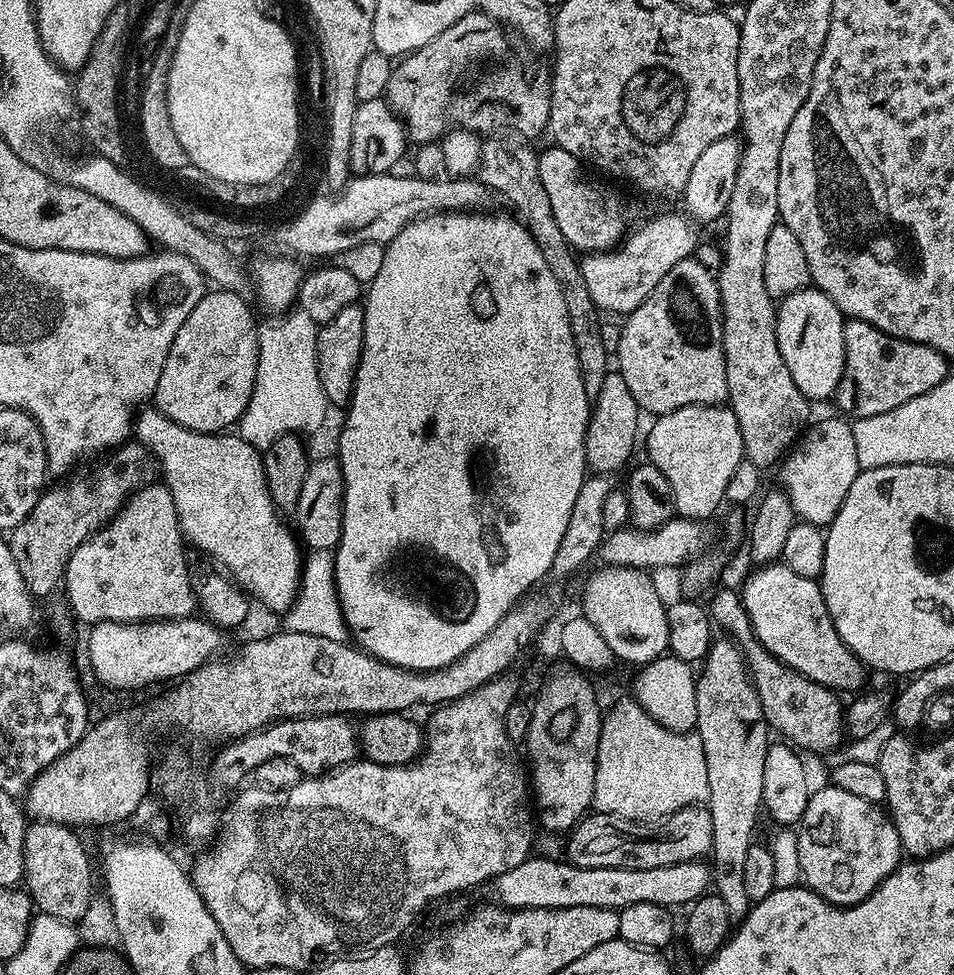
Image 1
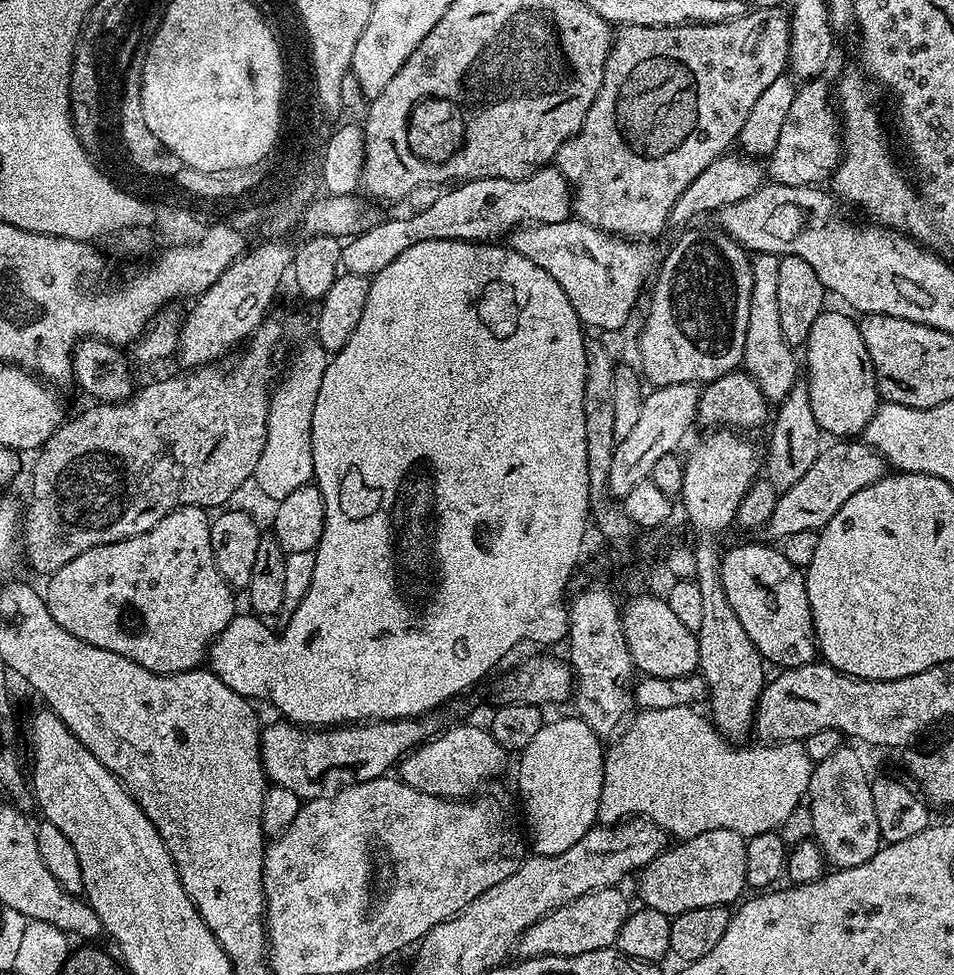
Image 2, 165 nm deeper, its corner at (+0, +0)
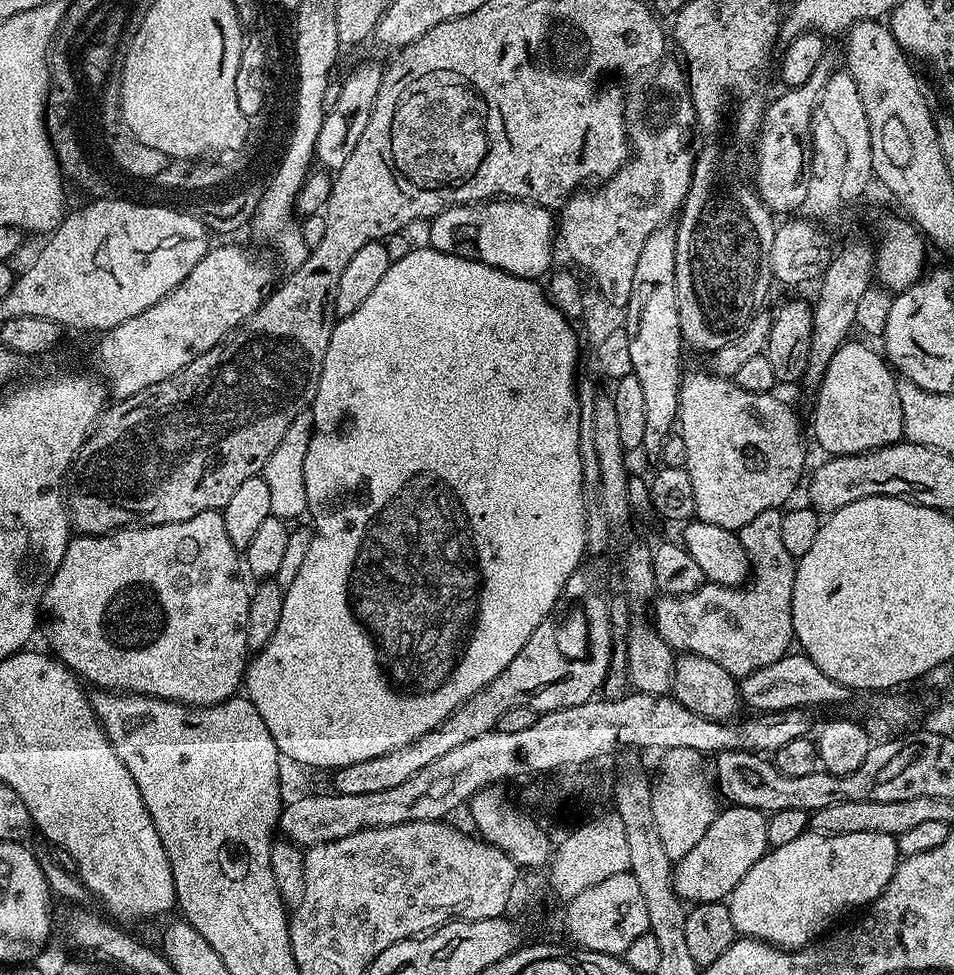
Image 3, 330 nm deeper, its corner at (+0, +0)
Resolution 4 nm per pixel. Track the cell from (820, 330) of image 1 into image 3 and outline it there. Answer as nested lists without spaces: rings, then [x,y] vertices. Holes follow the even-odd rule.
[[[845,342],[834,358],[830,358],[830,366],[826,366],[824,379],[818,385],[820,393],[816,396],[816,409],[812,412],[812,432],[816,435],[816,444],[828,456],[862,454],[904,440],[902,406],[896,393],[897,377],[893,369],[877,349],[876,353],[864,344],[852,343]]]

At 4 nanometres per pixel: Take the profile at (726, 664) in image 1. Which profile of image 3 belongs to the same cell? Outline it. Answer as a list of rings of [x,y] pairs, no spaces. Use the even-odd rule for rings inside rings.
[[[712,371],[692,372],[689,376],[687,373],[681,379],[678,435],[686,442],[684,467],[690,474],[690,486],[694,486],[695,519],[707,524],[738,530],[762,510],[783,509],[800,479],[801,484],[805,479],[804,436],[791,406],[783,404],[772,392],[751,392],[735,379],[716,376]]]

